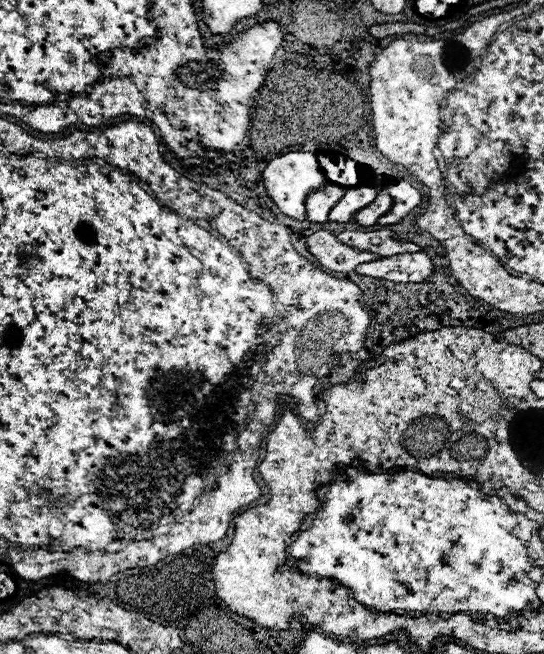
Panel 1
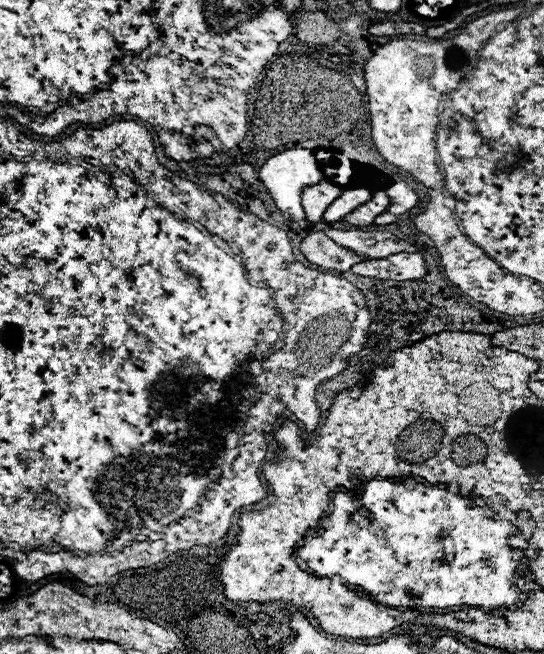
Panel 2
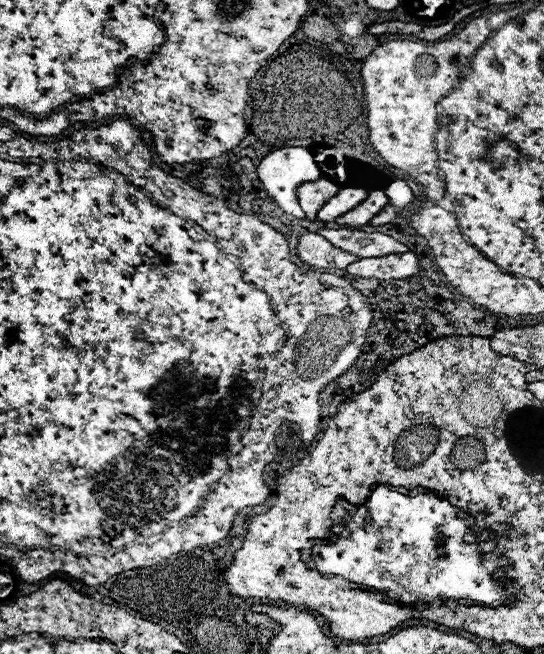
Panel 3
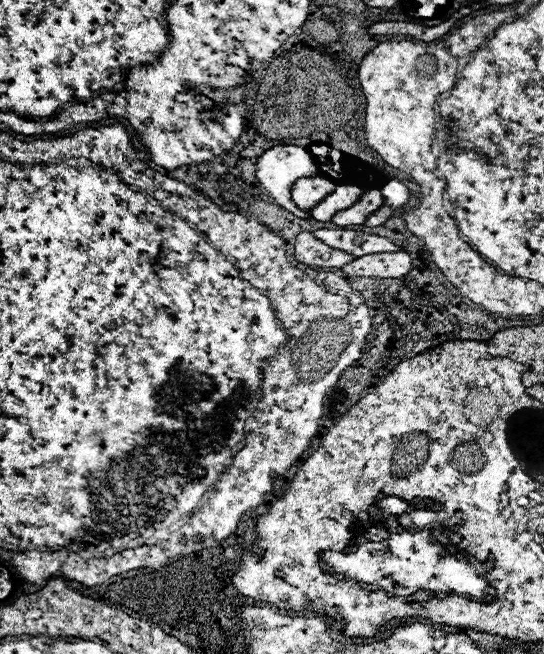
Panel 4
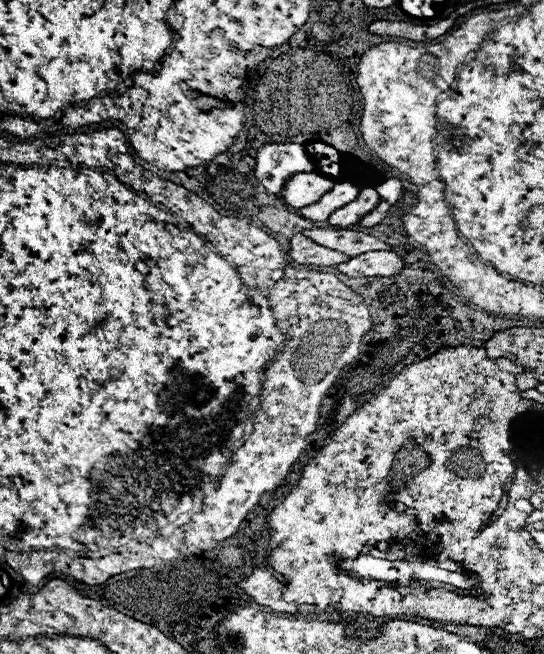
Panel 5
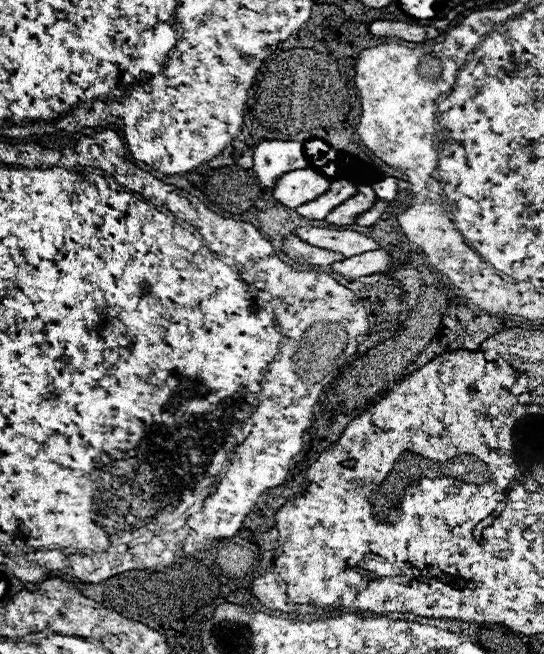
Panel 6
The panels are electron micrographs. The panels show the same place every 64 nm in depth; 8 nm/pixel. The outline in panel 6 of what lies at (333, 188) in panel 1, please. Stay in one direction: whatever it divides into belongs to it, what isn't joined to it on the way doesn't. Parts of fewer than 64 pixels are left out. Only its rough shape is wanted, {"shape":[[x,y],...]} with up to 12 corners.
{"shape":[[312,168],[280,176],[270,192],[298,208],[326,192],[330,180]]}

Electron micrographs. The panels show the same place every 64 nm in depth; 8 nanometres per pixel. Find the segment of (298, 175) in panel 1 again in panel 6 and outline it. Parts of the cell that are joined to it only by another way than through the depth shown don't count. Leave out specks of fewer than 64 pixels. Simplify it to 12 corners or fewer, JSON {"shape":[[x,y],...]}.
{"shape":[[262,140],[254,172],[266,188],[308,168],[300,142]]}

